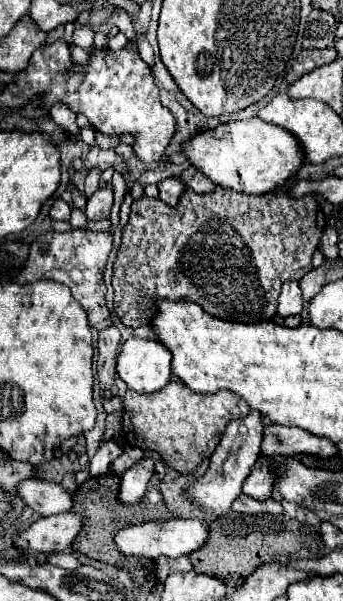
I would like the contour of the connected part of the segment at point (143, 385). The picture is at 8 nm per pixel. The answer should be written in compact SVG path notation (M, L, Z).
M129 337L117 357L117 377L137 393L155 393L169 383L171 351L159 341Z

